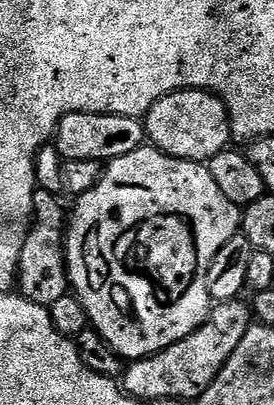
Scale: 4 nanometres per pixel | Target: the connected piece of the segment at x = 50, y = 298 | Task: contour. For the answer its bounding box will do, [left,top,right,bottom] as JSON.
[16,189,71,307]

